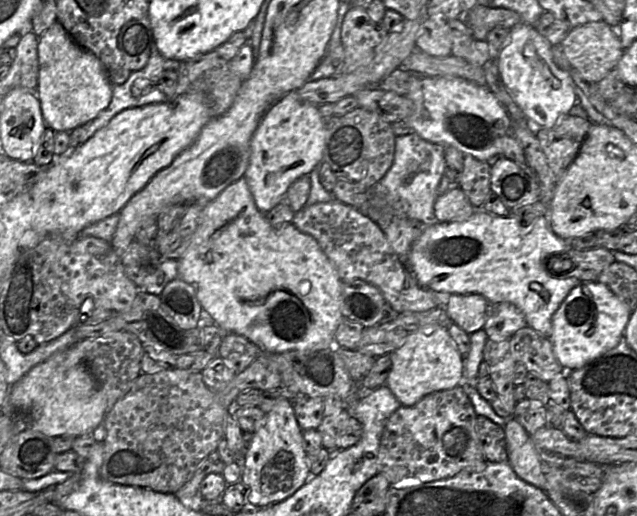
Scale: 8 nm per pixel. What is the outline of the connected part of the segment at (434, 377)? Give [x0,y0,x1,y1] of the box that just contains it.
[386,327,463,406]

